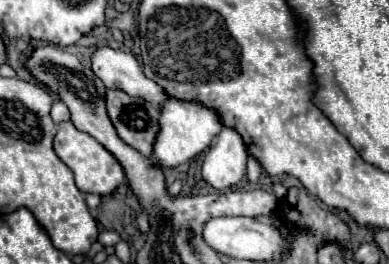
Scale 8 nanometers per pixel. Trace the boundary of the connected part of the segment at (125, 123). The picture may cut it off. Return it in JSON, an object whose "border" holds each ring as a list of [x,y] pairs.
{"border":[[[120,90],[106,92],[106,112],[118,136],[142,156],[152,154],[152,142],[158,132],[158,106],[132,98]]]}

